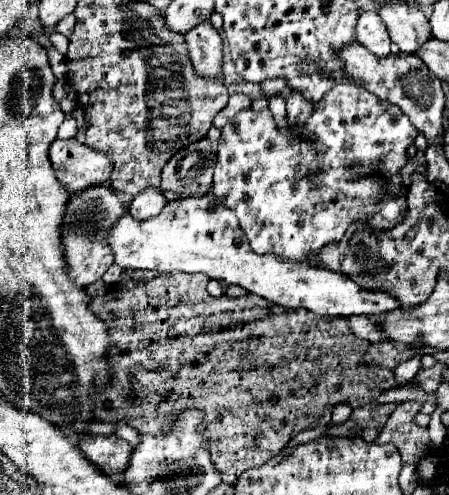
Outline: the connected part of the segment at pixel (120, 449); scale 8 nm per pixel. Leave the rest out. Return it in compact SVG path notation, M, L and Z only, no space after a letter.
M82 434L78 440L78 448L92 464L96 464L106 474L120 474L128 466L128 458L132 452L132 446L126 440L120 440L116 434Z

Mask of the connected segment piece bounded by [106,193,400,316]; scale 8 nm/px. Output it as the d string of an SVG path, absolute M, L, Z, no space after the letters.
M211 193L206 196L190 196L182 200L168 202L164 210L152 220L136 220L130 214L124 214L116 226L110 230L106 242L112 246L114 262L120 268L148 268L158 272L202 272L214 280L222 280L226 284L238 284L252 294L266 298L268 302L280 304L284 308L306 308L318 316L350 316L350 314L382 314L400 306L400 302L384 292L368 292L352 282L348 276L340 272L332 272L320 266L310 264L292 264L292 260L276 260L276 256L256 254L252 252L244 230L236 220L236 212L224 208L224 204Z

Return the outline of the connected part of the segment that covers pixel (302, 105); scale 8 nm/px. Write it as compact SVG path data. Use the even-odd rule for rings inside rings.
M292 92L286 100L286 110L288 110L288 124L292 128L296 128L296 124L304 124L304 120L308 120L308 116L312 114L312 104L298 92Z

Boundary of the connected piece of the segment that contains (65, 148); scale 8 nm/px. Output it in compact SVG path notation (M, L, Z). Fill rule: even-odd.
M56 138L50 146L50 162L70 194L90 184L106 184L112 170L112 160L106 154L80 144L76 138Z

